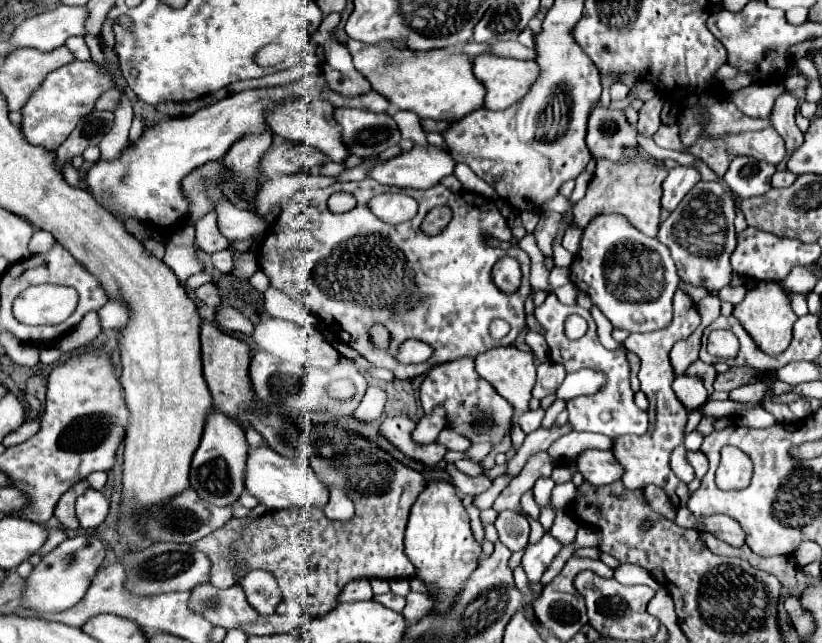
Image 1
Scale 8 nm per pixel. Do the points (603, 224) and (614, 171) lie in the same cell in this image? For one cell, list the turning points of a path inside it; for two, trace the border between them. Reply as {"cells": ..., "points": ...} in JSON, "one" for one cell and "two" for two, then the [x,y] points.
{"cells":"two","points":[[583,230],[594,217],[608,213],[617,213],[621,216],[624,216],[638,231],[644,233],[644,235],[655,238]]}

